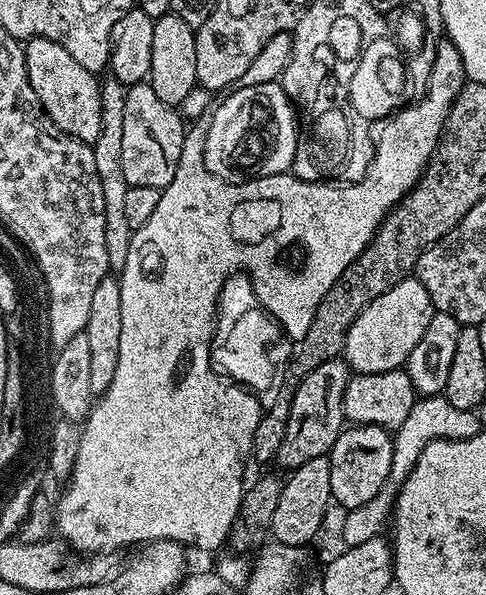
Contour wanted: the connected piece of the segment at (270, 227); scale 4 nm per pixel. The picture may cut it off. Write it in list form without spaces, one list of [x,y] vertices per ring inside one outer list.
[[[450,40],[441,41],[442,43],[436,45],[433,70],[430,71],[428,86],[419,98],[420,105],[414,106],[413,109],[401,108],[379,126],[380,138],[376,141],[376,150],[370,153],[369,167],[363,179],[342,184],[336,197],[332,197],[330,186],[323,185],[320,181],[303,181],[300,177],[292,177],[291,172],[248,179],[237,184],[240,185],[237,189],[227,189],[220,181],[200,181],[198,154],[185,151],[182,159],[178,159],[178,171],[174,179],[161,192],[158,207],[154,207],[154,215],[146,219],[141,229],[133,232],[130,255],[126,255],[126,267],[119,270],[118,280],[122,291],[122,344],[118,347],[118,371],[114,371],[110,387],[99,394],[88,420],[79,430],[80,438],[75,442],[78,455],[74,459],[72,476],[66,485],[68,490],[61,495],[60,501],[58,497],[54,505],[55,532],[73,550],[84,555],[112,553],[117,551],[116,549],[126,548],[127,545],[139,546],[141,543],[154,541],[179,541],[185,547],[193,545],[204,553],[225,548],[228,534],[232,532],[232,524],[236,522],[244,498],[244,453],[245,457],[251,454],[254,443],[252,431],[258,427],[262,411],[271,409],[278,394],[283,390],[280,388],[284,385],[284,376],[289,376],[292,358],[306,331],[310,331],[310,319],[314,319],[318,303],[322,303],[322,299],[326,299],[326,291],[330,291],[330,287],[338,283],[342,271],[346,271],[346,267],[350,267],[350,263],[358,259],[358,255],[376,234],[376,229],[383,223],[385,215],[416,186],[444,133],[444,125],[448,122],[448,113],[452,109],[454,99],[458,99],[462,87],[466,84],[462,55],[458,55],[458,47],[454,47]]]

